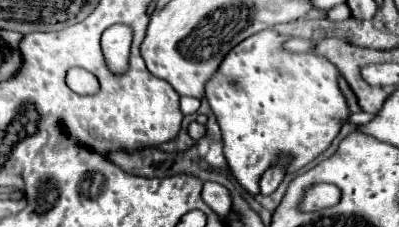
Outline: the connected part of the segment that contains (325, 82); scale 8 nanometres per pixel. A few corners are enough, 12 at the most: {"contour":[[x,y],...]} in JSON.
{"contour":[[263,30],[205,84],[241,188],[303,168],[349,112],[337,70]]}

